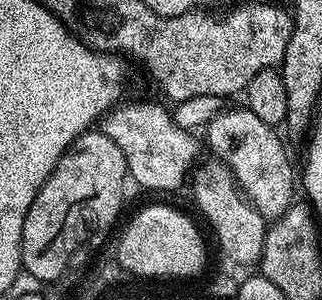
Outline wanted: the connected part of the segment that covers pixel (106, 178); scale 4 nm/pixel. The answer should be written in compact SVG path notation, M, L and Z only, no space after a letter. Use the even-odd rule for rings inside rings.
M90 128L80 134L67 148L67 152L55 164L49 179L41 185L27 216L23 220L21 237L21 265L24 273L35 276L42 284L53 282L65 270L69 257L88 240L92 234L105 230L117 218L121 210L121 193L127 183L125 157L119 152L119 144L100 129Z

